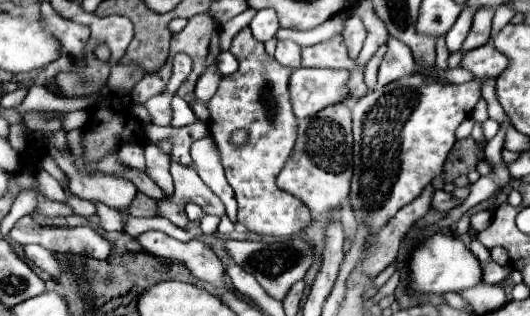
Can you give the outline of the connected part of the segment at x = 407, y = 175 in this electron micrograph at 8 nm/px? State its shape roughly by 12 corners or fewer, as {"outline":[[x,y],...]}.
{"outline":[[508,58],[460,86],[412,74],[352,106],[350,202],[372,230],[416,200]]}

